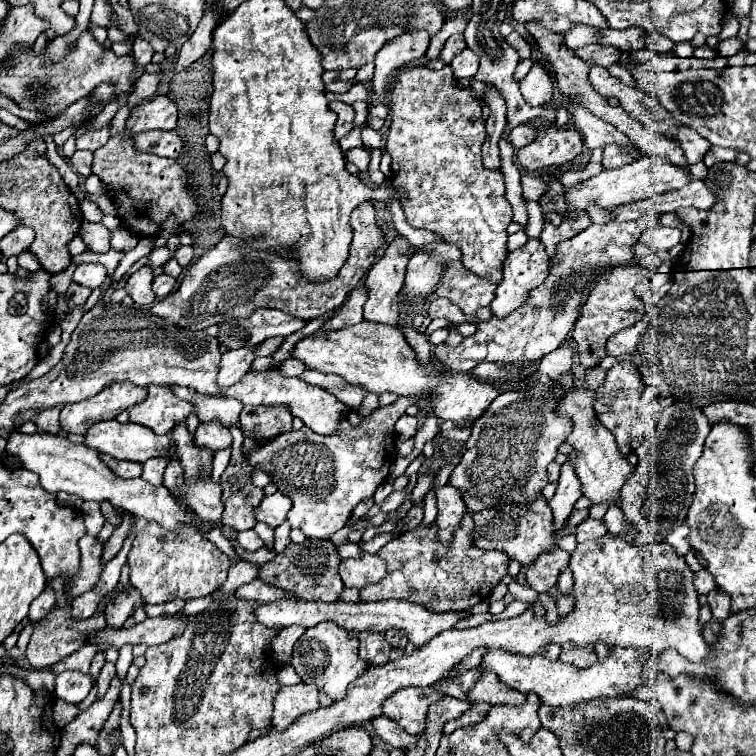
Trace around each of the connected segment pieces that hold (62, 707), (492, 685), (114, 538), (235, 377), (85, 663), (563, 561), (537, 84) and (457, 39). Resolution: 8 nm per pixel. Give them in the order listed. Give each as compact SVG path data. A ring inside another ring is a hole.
M60 698L54 700L52 710L54 710L52 712L52 718L54 718L54 722L56 722L58 728L64 728L64 724L68 724L72 720L72 716L78 714L78 708L76 706L72 706L72 704L68 704L68 702L60 700Z
M482 672L476 686L468 692L470 702L488 702L488 704L510 704L518 706L524 704L526 694L516 692L512 688L506 688L494 672Z
M125 512L122 516L122 523L119 527L115 528L113 534L104 544L102 552L102 563L106 565L122 548L124 539L126 538L127 531L130 529L131 514Z
M240 348L240 350L230 350L222 354L220 360L220 372L216 378L216 384L220 390L226 390L234 386L250 368L250 362L256 356L250 352L250 348Z
M88 644L86 648L82 648L82 650L78 650L78 652L74 652L74 654L70 654L68 658L64 658L64 660L60 660L56 666L52 666L52 670L56 672L56 674L60 674L60 672L64 672L64 670L80 670L80 672L90 672L90 662L92 662L92 658L96 656L96 652L100 652L100 648L94 644Z
M552 548L552 552L546 552L526 568L528 586L534 588L536 592L550 592L550 588L556 586L560 572L568 564L570 564L570 554L560 548Z
M534 64L526 78L520 80L520 92L530 106L544 106L550 102L554 94L552 80L540 64Z
M452 34L446 44L444 44L444 50L440 54L440 60L444 60L446 64L450 64L450 60L462 52L462 48L466 48L466 42L464 42L464 36L462 34Z

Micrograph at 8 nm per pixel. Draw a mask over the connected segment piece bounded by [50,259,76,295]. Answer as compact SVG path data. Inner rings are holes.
M72 259L69 267L66 270L52 275L52 278L50 280L52 290L59 292L60 295L64 295L66 290L68 289L68 286L72 282L72 275L75 271L75 268L76 263Z

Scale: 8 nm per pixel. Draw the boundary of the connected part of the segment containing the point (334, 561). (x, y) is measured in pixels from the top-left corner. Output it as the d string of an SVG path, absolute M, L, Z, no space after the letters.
M308 538L304 544L290 542L284 552L276 554L274 560L266 564L258 564L258 578L266 584L272 584L280 590L292 592L296 598L304 600L322 600L322 602L336 602L342 594L342 580L338 574L342 558L338 554L338 546L332 544L332 540L320 540L320 538Z

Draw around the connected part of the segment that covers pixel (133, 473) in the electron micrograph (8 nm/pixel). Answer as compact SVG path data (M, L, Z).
M100 454L100 458L120 478L138 478L142 474L142 464L126 462L126 460L112 460L112 456L104 456L104 454Z

